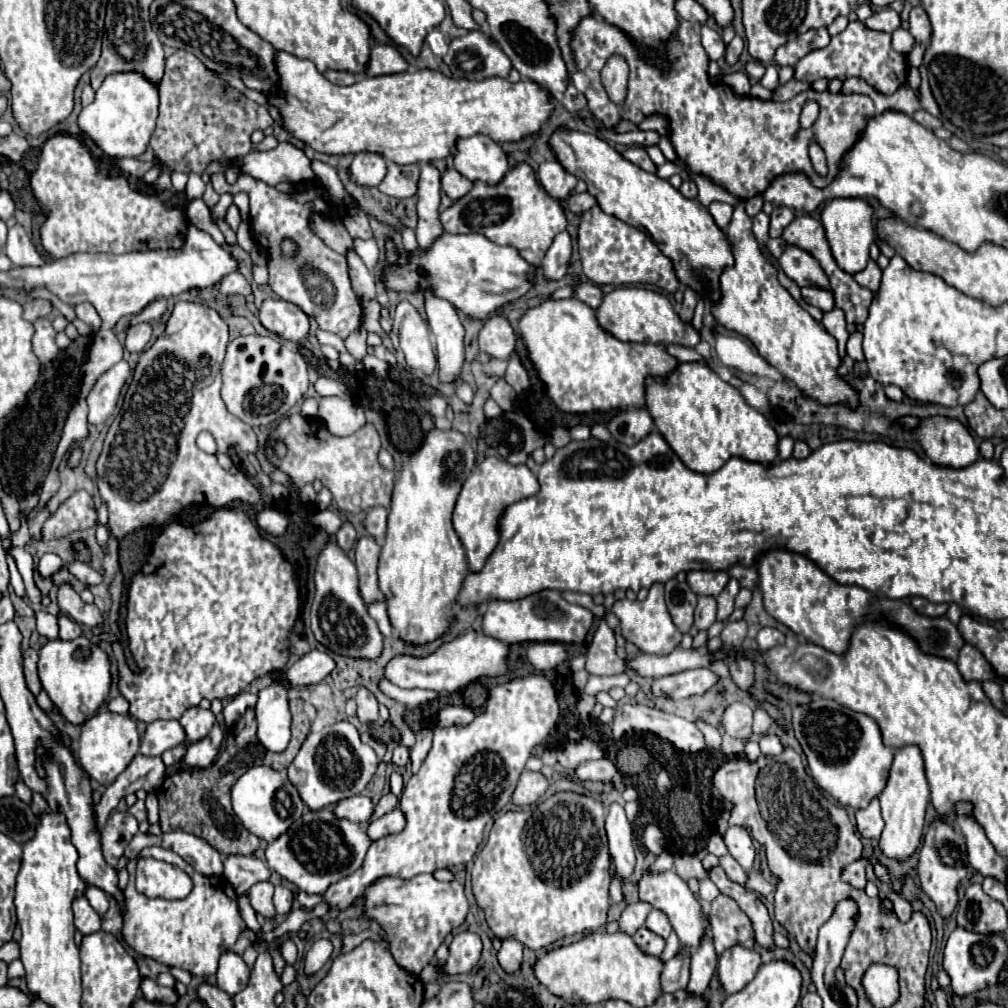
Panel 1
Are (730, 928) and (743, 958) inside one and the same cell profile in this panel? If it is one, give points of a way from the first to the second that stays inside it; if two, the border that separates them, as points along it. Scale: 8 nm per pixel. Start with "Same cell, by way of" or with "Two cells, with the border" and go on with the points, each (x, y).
Two cells, with the border (719, 956), (724, 951), (726, 951), (726, 949), (734, 947), (734, 945), (743, 945), (747, 948), (754, 948)

